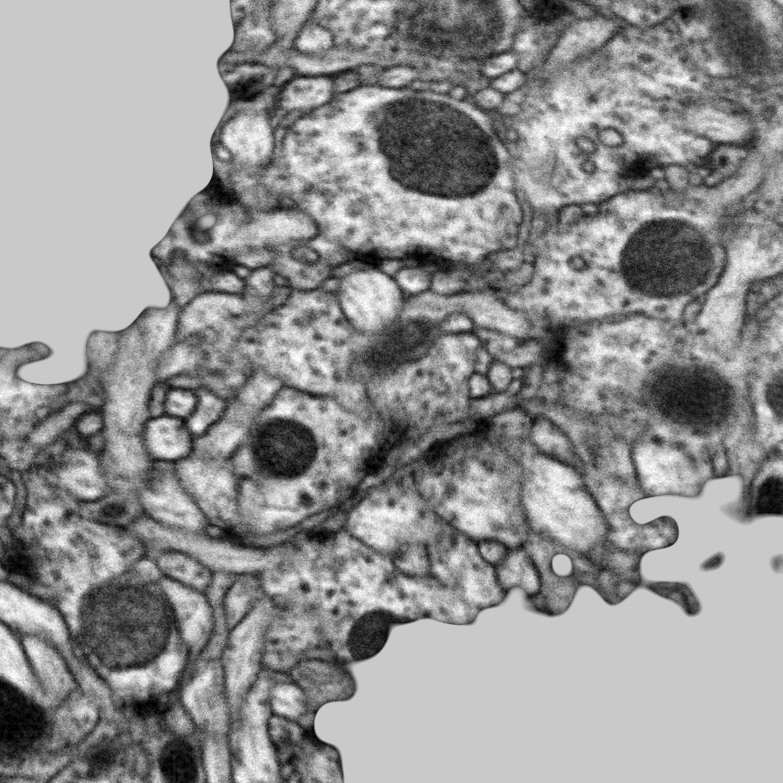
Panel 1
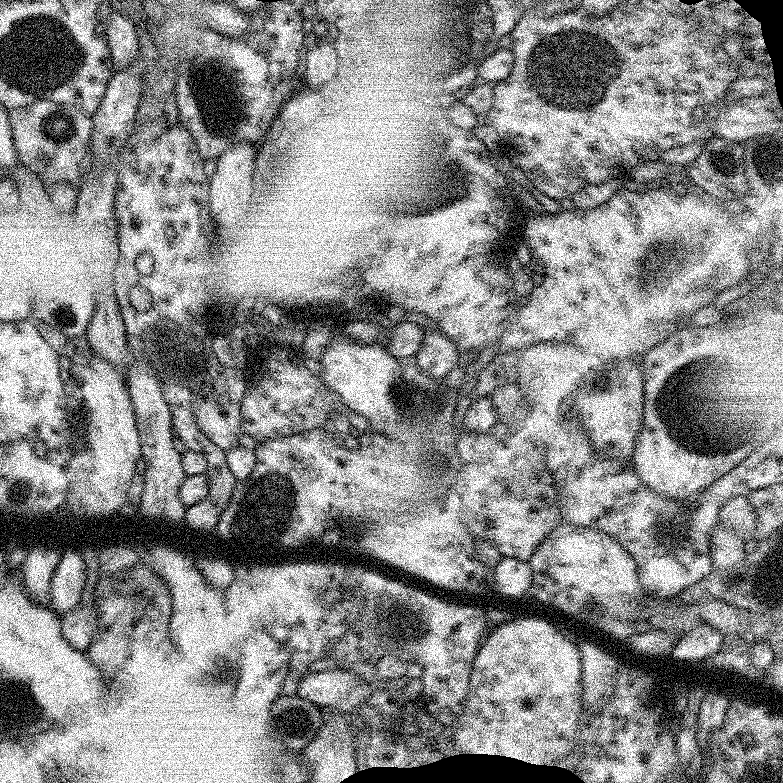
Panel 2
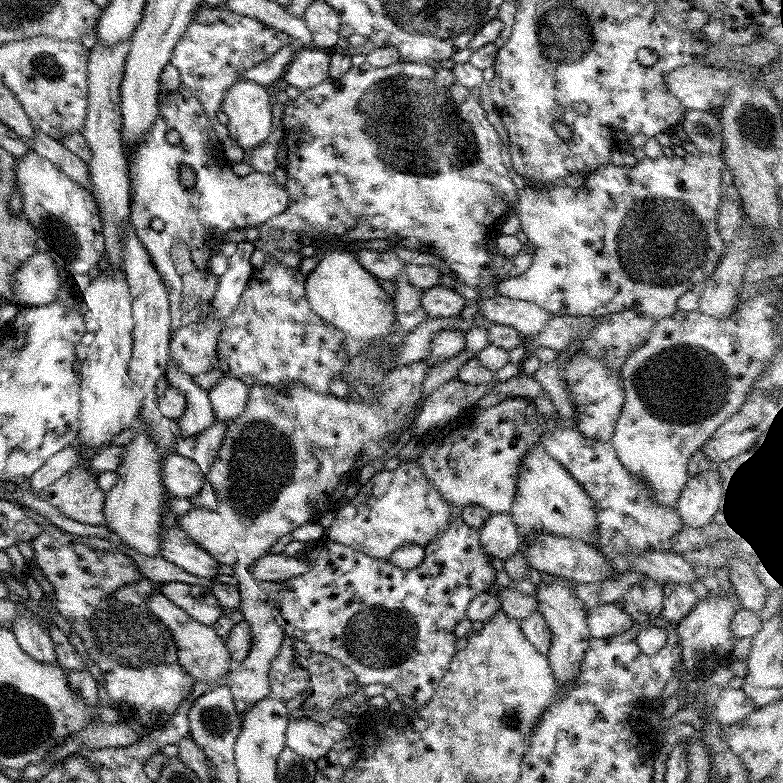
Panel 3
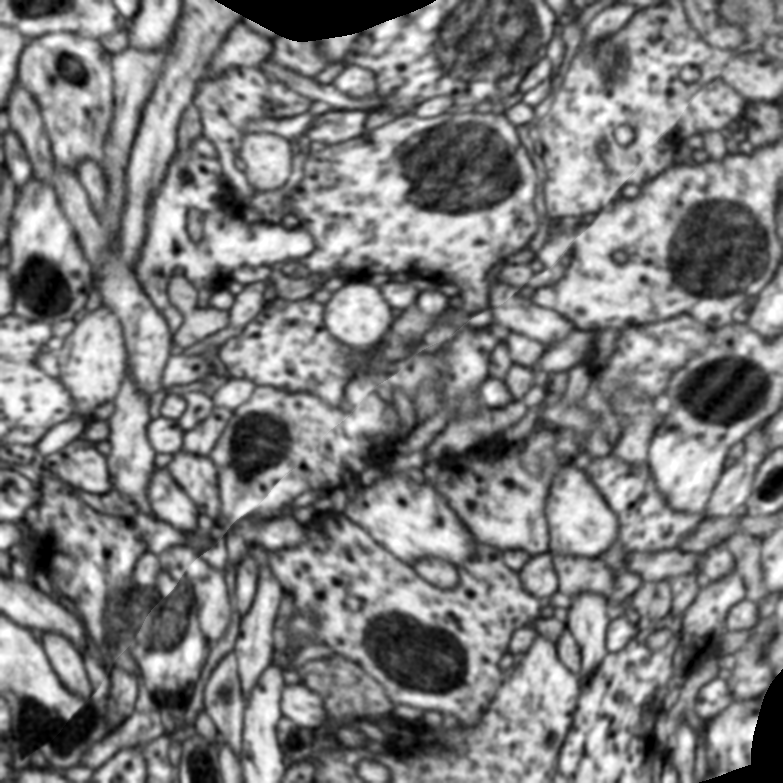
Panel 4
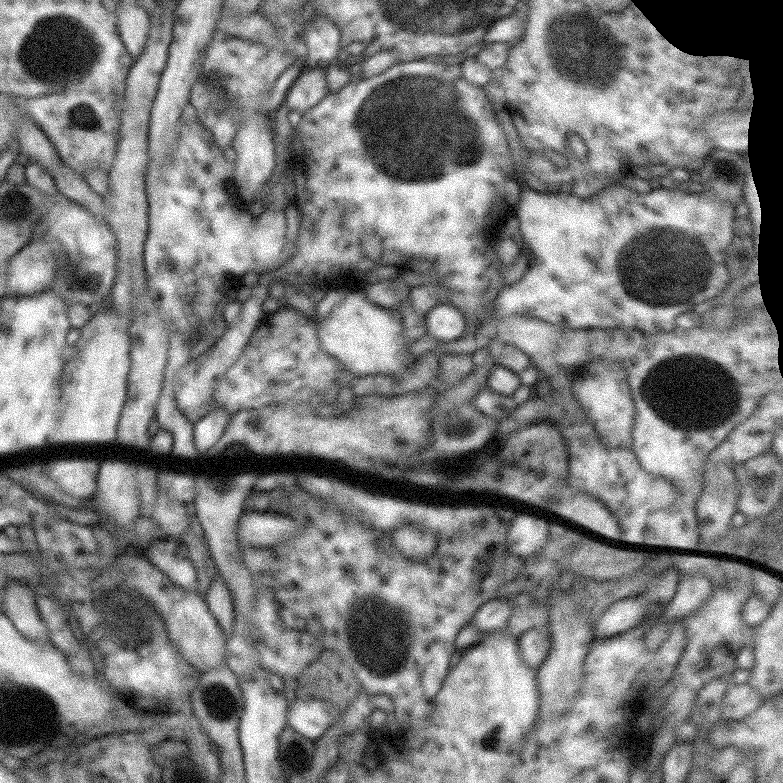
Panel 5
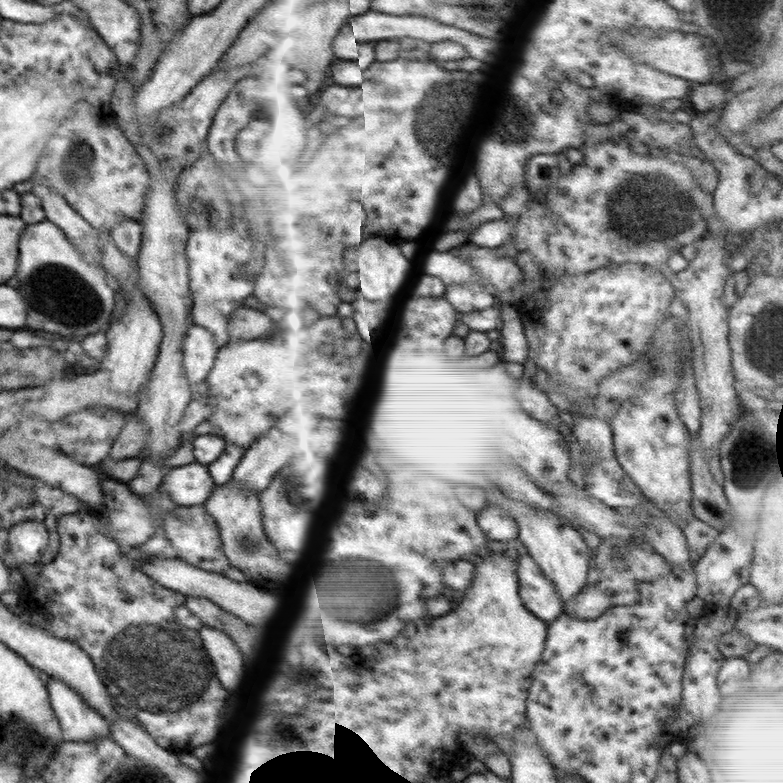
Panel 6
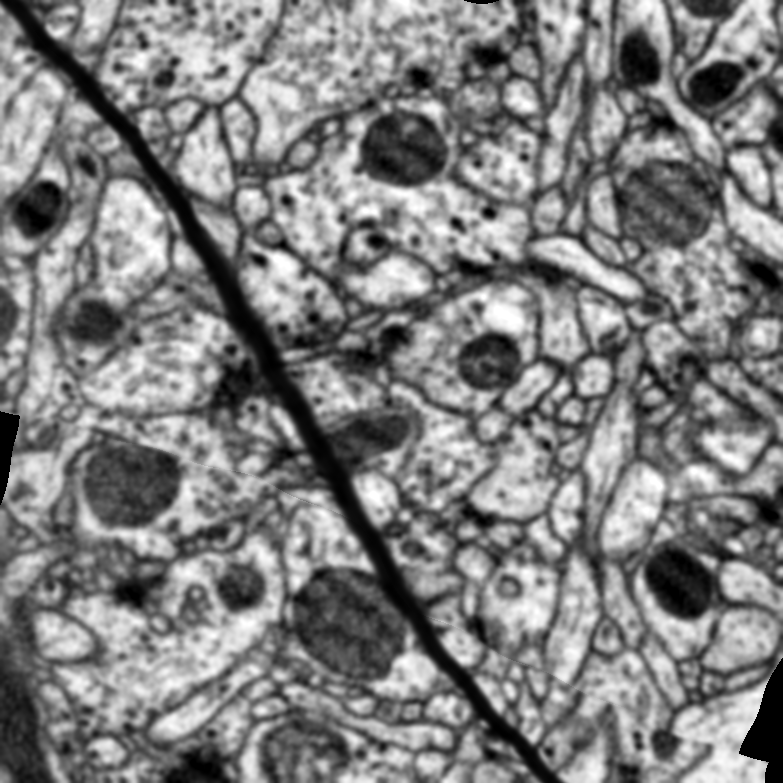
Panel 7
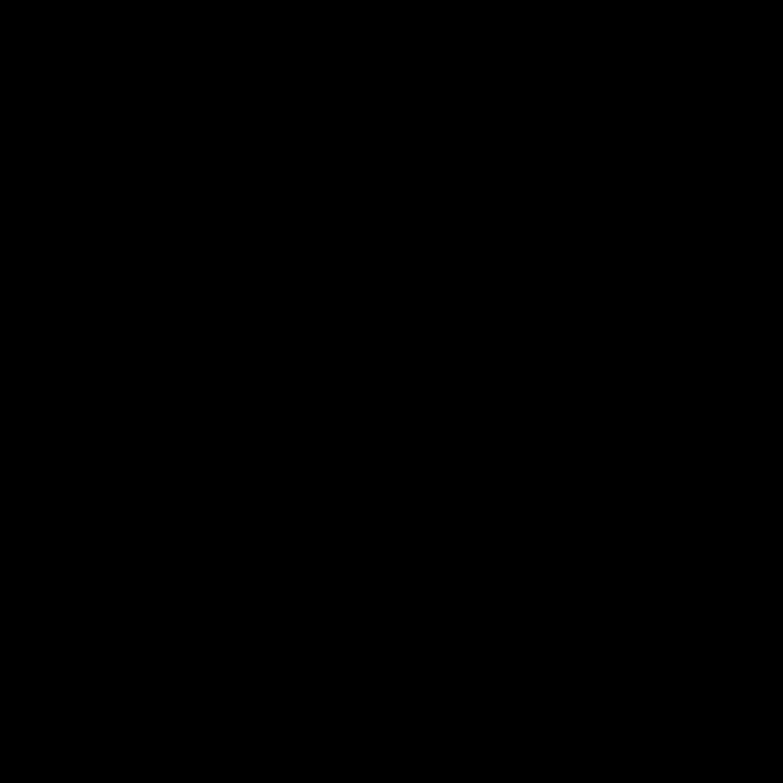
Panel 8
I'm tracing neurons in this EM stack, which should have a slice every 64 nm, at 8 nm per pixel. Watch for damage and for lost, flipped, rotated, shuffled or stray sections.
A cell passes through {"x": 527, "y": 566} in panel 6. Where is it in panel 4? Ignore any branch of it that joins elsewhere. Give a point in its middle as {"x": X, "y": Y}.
{"x": 567, "y": 649}

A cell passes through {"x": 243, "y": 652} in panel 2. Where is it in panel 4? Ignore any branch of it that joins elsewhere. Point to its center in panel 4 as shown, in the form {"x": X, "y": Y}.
{"x": 261, "y": 760}

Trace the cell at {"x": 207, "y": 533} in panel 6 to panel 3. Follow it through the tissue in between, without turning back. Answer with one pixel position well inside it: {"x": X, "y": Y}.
{"x": 178, "y": 551}

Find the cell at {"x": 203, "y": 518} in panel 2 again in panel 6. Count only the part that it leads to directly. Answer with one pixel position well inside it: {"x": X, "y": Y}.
{"x": 272, "y": 451}

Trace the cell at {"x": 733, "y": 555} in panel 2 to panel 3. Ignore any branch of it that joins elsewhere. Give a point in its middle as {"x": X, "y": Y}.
{"x": 699, "y": 501}

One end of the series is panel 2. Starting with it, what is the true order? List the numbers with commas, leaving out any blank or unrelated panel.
2, 5, 3, 4, 1, 7, 6

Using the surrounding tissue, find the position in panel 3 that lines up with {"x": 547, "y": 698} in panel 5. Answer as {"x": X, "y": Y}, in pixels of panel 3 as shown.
{"x": 561, "y": 685}

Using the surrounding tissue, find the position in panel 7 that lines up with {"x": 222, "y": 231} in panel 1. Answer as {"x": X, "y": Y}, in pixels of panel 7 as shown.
{"x": 489, "y": 587}

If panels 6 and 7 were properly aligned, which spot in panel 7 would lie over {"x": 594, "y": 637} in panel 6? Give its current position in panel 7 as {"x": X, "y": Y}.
{"x": 194, "y": 78}

